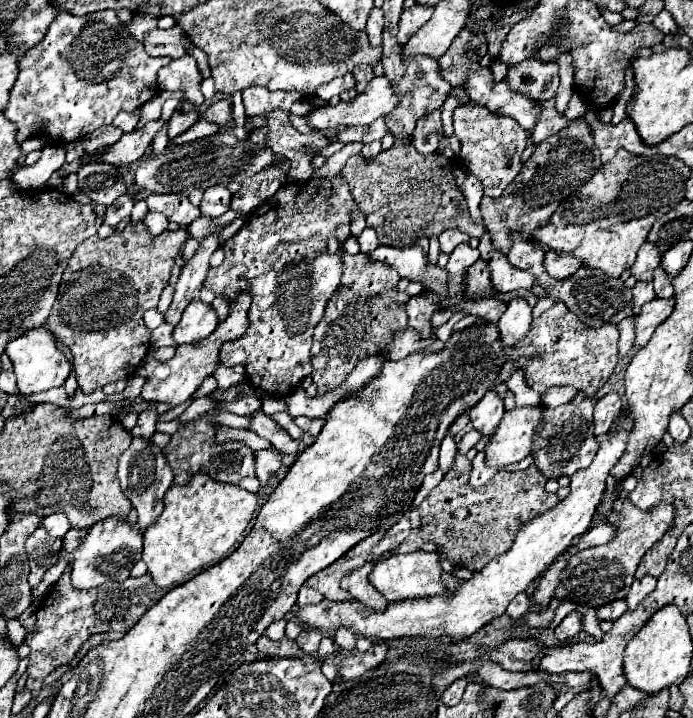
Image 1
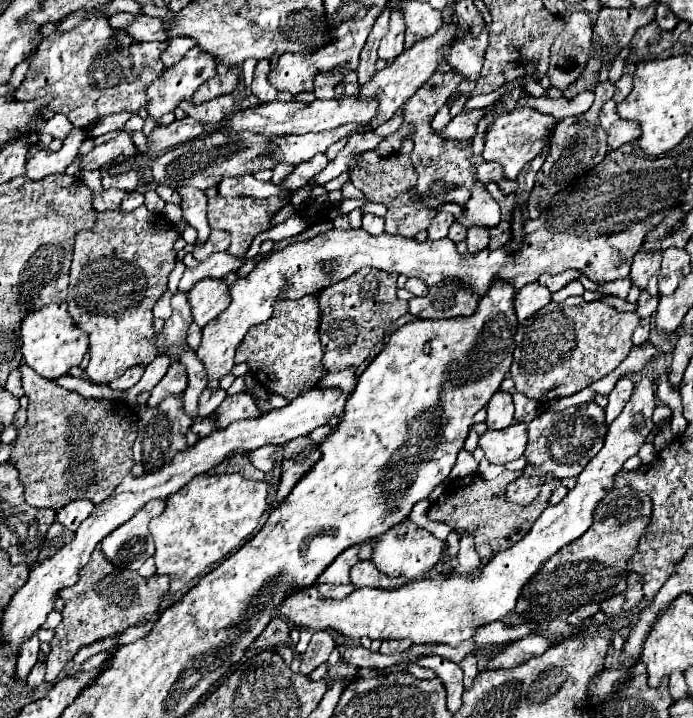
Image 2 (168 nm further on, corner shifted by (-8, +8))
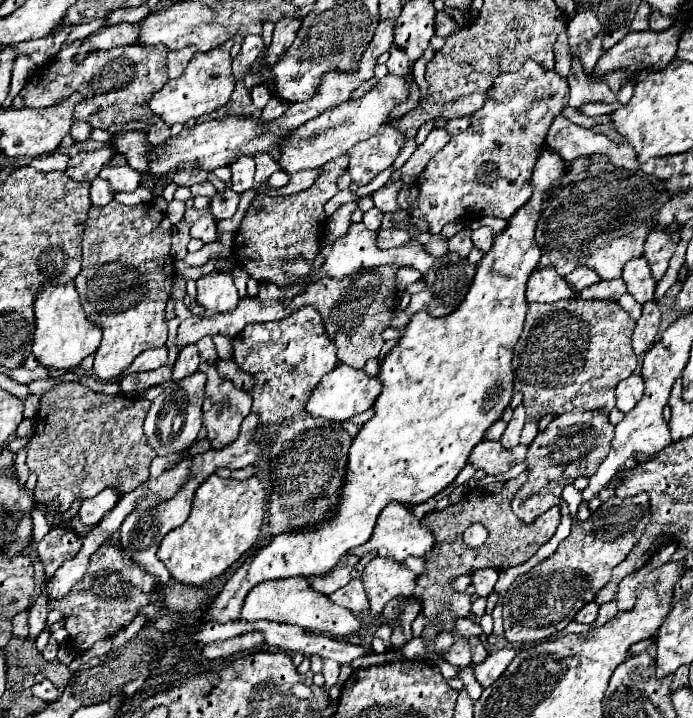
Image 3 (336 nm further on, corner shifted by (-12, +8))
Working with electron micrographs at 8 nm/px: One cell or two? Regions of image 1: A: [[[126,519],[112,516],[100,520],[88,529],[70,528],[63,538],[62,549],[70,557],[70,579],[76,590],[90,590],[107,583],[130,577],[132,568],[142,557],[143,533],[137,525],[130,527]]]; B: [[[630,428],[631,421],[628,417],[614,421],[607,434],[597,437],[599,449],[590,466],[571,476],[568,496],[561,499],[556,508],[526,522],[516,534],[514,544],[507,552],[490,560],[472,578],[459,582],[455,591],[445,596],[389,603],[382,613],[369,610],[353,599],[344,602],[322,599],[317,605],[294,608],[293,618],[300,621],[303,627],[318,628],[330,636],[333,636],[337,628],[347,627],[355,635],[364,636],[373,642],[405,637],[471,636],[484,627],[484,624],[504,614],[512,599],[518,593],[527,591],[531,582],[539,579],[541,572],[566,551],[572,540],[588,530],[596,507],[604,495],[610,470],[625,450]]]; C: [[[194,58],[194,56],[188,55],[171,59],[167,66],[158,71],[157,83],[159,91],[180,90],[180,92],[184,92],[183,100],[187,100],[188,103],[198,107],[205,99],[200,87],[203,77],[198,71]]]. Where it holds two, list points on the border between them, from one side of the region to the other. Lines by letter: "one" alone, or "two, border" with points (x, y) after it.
A: two, border (87, 529), (79, 543), (70, 556)
B: one
C: one

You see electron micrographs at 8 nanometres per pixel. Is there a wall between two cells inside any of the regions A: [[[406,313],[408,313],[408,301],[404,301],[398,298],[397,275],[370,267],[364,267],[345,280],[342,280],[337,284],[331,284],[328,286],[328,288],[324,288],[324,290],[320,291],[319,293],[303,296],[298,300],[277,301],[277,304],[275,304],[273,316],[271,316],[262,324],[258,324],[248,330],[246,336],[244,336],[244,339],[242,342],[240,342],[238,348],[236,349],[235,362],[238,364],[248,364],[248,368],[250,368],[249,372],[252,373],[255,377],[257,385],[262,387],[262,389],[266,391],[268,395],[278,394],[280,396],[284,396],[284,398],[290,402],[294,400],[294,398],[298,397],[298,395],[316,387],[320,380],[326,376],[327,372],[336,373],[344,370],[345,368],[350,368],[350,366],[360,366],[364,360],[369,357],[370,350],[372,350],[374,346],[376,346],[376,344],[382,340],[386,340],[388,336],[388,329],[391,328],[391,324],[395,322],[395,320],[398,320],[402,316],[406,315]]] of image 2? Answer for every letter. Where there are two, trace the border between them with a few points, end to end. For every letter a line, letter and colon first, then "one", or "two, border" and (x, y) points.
A: two, border (318, 293), (318, 336), (323, 350), (321, 362), (327, 371)

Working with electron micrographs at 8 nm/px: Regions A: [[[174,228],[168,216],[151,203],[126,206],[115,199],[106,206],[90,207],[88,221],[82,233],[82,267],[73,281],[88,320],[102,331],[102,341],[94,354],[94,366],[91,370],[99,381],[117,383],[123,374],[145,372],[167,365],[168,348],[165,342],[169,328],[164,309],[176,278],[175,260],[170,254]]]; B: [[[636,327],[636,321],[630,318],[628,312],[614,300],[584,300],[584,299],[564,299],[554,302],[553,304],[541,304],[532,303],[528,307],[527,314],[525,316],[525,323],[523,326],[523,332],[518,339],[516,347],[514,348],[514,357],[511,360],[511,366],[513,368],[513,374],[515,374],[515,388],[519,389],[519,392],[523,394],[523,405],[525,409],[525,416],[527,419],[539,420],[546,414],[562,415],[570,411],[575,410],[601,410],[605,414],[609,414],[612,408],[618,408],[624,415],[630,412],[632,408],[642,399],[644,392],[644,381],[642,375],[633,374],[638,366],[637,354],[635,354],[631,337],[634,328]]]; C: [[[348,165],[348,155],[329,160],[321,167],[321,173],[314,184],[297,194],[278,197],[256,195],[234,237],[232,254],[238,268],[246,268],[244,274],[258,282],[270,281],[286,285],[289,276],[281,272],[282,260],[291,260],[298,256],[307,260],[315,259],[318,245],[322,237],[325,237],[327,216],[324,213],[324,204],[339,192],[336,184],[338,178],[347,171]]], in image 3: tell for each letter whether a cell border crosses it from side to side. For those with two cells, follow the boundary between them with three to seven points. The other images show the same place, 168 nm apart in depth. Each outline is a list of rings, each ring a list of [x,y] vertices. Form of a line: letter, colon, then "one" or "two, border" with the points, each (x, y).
A: two, border (164, 346), (149, 347), (142, 351), (124, 373)
B: two, border (632, 374), (622, 379), (616, 385), (614, 390), (615, 406)
C: one

